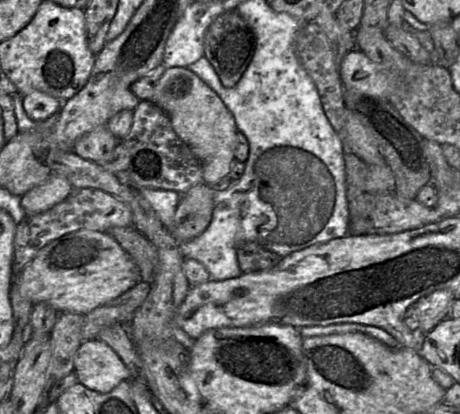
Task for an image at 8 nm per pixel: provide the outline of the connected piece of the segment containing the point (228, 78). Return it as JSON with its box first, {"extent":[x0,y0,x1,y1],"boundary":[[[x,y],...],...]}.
{"extent":[204,10,255,88],"boundary":[[[236,10],[218,16],[209,25],[204,36],[204,57],[226,88],[233,88],[237,85],[252,60],[255,48],[255,34]]]}

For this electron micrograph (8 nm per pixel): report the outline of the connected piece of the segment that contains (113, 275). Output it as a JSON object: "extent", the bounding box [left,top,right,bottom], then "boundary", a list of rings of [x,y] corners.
{"extent":[17,230,141,315],"boundary":[[[79,230],[58,238],[43,247],[17,277],[22,296],[32,302],[47,303],[60,313],[86,315],[121,296],[141,281],[139,267],[132,257],[107,232]]]}

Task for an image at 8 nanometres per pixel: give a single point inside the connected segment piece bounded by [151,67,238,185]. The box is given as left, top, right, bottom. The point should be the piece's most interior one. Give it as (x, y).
(199, 117)

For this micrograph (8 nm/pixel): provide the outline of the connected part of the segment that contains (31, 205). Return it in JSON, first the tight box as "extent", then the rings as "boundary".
{"extent":[21,174,72,216],"boundary":[[[52,174],[45,182],[35,186],[22,196],[21,206],[27,216],[39,214],[65,200],[72,189],[72,185],[66,178]]]}

